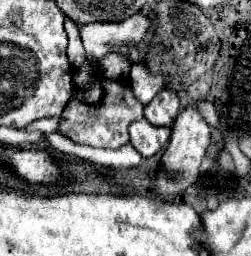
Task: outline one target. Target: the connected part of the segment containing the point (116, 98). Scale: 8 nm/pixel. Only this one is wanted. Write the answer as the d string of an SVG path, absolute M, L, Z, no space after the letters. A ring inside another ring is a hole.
M94 73L90 77L88 89L78 89L78 87L72 89L72 97L60 117L58 133L72 139L78 145L118 149L130 143L128 127L136 119L144 119L144 105L136 99L130 81L128 79L114 81L114 79L106 79L104 75Z

